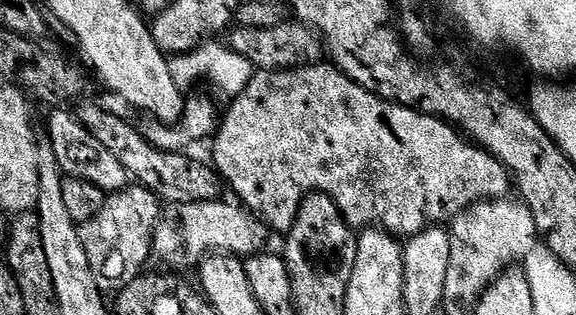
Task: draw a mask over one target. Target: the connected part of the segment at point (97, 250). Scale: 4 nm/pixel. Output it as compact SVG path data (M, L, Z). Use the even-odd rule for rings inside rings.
M130 183L118 192L111 192L98 214L81 226L83 247L88 255L87 267L103 290L120 290L124 285L123 279L138 277L138 268L146 260L151 260L154 229L162 211L163 206L156 194L143 186ZM121 277L124 278L121 280Z

